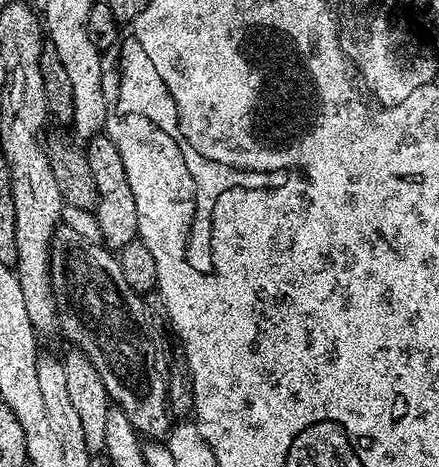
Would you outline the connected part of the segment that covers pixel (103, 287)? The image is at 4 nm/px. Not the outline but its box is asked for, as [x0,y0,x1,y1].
[52,225,170,441]

